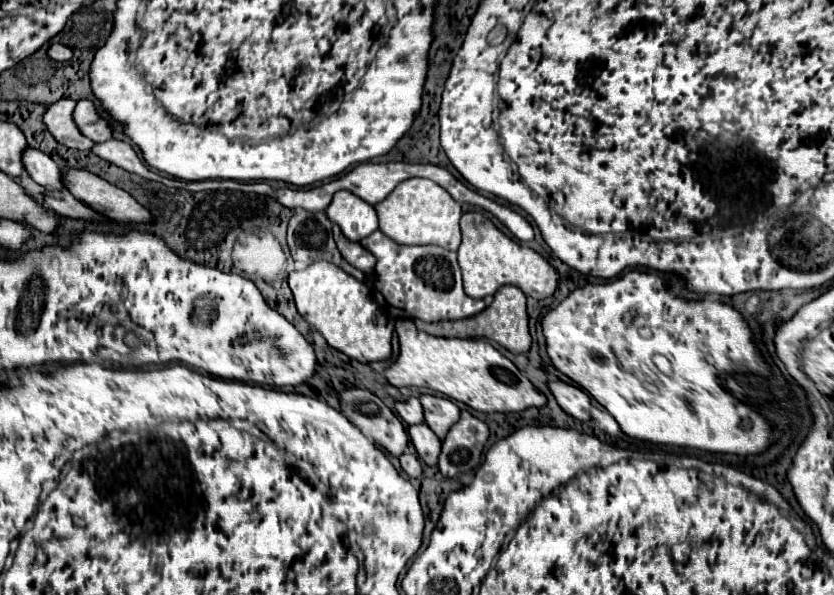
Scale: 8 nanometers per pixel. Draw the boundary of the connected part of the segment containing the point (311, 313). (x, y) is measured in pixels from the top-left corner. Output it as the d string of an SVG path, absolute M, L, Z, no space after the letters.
M313 263L303 271L293 271L289 275L289 287L295 295L295 305L301 317L305 317L333 349L359 363L389 359L394 321L387 318L383 323L375 323L379 305L365 283L357 281L333 263Z

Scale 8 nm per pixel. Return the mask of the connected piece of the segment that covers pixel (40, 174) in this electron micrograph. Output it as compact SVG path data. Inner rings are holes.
M29 147L25 151L25 155L23 155L23 163L25 163L25 169L31 175L31 179L35 183L39 183L41 187L67 191L67 185L61 185L63 171L57 167L57 163L49 155Z

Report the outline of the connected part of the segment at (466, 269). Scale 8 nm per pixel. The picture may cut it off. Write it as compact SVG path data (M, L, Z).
M477 211L465 213L461 217L461 235L463 235L463 241L457 255L459 255L459 267L463 273L463 289L469 297L473 299L489 297L501 285L515 285L525 295L531 295L533 299L545 299L553 295L553 291L557 289L559 275L551 267L551 263L547 263L547 259L541 257L537 251L523 247L511 237L507 237L483 213L477 213Z

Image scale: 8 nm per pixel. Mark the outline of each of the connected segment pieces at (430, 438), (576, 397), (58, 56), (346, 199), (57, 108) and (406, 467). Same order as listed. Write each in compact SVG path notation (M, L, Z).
M419 423L409 427L409 437L417 449L417 455L427 465L437 465L437 457L441 455L441 441L439 437L429 429L429 425Z
M559 379L549 383L549 389L551 389L555 401L559 403L559 407L567 415L571 415L577 421L589 421L591 401L589 401L589 395L583 389L575 387L575 385L569 385L569 383L563 383Z
M53 43L47 53L55 61L71 61L71 57L73 57L73 51L67 45L61 45L61 43Z
M337 191L333 195L331 205L327 207L327 217L341 227L349 241L361 241L379 229L373 205L349 191Z
M61 99L53 105L49 105L47 113L43 115L43 123L47 125L49 133L61 145L71 147L71 149L79 149L79 151L91 151L95 143L89 141L89 137L85 137L73 121L75 105L77 105L77 101L71 101L71 99Z
M403 453L403 455L399 457L399 461L401 461L403 471L405 471L411 479L417 479L417 477L421 477L421 475L423 475L421 463L419 463L419 459L417 459L413 453Z

